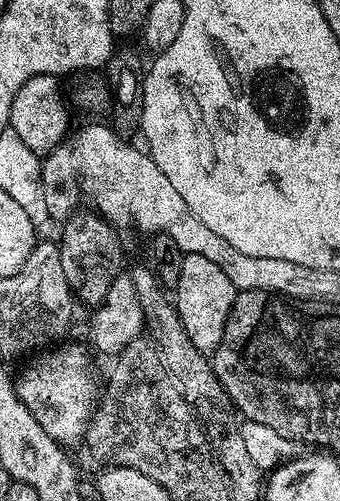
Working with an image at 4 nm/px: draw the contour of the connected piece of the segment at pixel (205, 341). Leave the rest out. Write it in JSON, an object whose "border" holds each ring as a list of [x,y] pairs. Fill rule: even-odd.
{"border":[[[194,253],[185,254],[175,290],[175,304],[188,338],[199,352],[209,355],[219,347],[227,315],[231,315],[238,292],[231,279],[227,279],[227,275],[215,263],[211,263],[211,259]]]}

